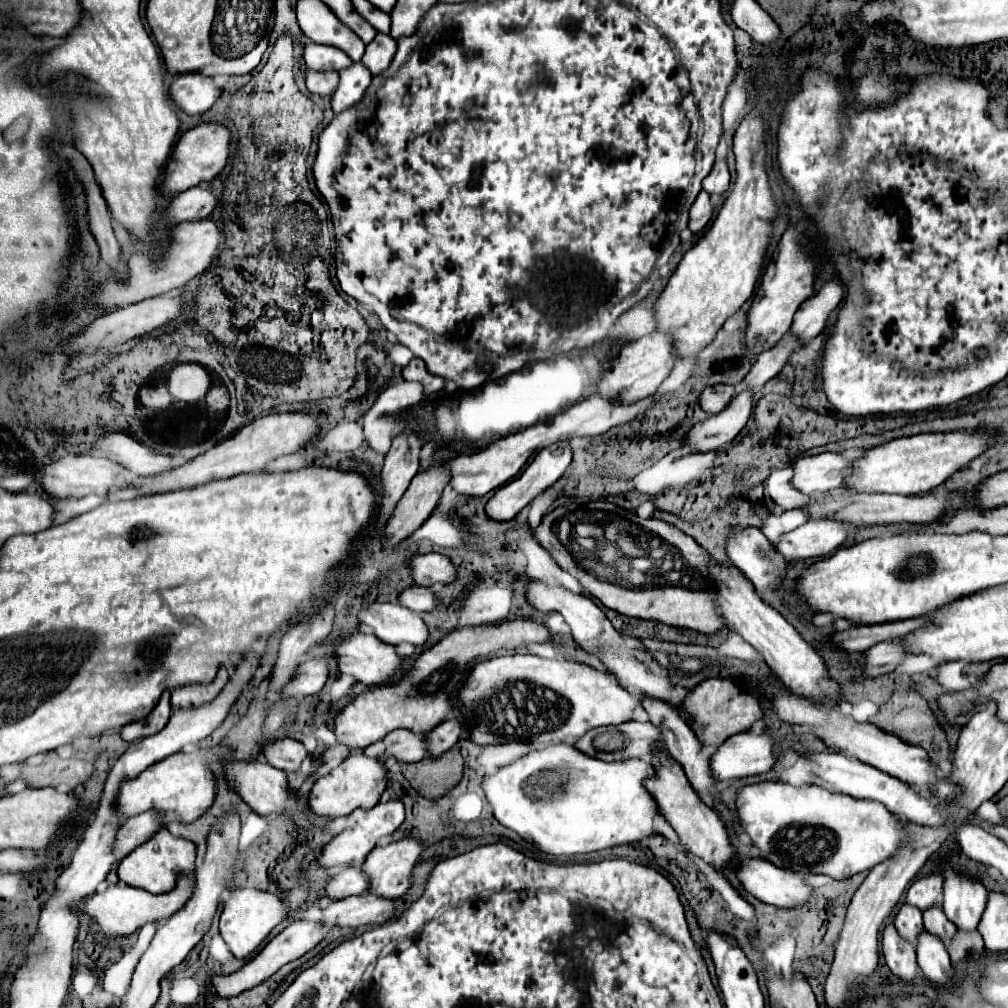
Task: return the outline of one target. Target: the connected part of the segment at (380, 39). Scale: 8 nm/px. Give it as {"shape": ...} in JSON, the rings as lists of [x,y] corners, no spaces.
{"shape":[[[378,33],[374,37],[374,41],[366,45],[366,53],[362,57],[362,63],[370,69],[372,75],[378,75],[390,65],[394,53],[396,53],[396,41],[390,35]]]}

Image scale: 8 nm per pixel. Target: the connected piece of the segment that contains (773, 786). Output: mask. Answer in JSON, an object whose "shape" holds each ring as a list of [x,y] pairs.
{"shape":[[[780,781],[744,785],[736,791],[736,811],[740,827],[750,835],[752,843],[760,849],[764,859],[778,867],[802,867],[832,879],[848,879],[860,871],[868,871],[874,865],[886,861],[890,855],[896,855],[896,851],[906,843],[902,825],[882,803],[874,803],[870,799],[854,799],[842,793],[830,793],[818,785],[796,787]]]}

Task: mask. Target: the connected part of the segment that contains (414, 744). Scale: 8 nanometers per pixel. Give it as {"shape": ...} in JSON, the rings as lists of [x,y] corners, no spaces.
{"shape":[[[406,729],[392,731],[380,743],[376,743],[372,749],[380,749],[380,751],[376,751],[378,753],[376,757],[382,763],[386,763],[388,759],[396,759],[402,763],[416,763],[426,757],[424,735],[412,733]]]}

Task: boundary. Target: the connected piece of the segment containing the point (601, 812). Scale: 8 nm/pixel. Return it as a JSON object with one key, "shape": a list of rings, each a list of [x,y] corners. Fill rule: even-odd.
{"shape":[[[558,743],[536,749],[486,775],[482,789],[500,825],[512,829],[524,841],[532,841],[544,853],[574,855],[634,843],[656,833],[652,817],[658,813],[658,805],[644,789],[644,779],[650,777],[654,777],[654,769],[648,761],[624,759],[606,763],[580,753],[572,745]],[[540,771],[562,775],[560,793],[548,799],[532,799],[526,793],[528,779]]]}

